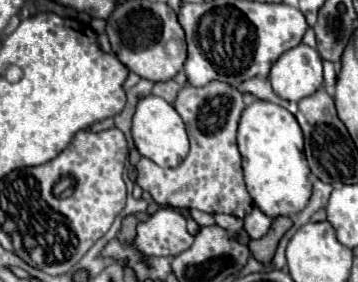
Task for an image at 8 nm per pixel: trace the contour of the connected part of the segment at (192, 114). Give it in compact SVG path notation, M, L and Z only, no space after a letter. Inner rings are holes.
M209 82L201 88L185 86L177 94L173 106L185 122L191 152L175 168L161 168L151 160L141 158L137 164L137 184L149 192L159 206L197 208L207 214L223 212L245 218L253 210L253 202L245 190L242 158L235 144L237 122L245 108L243 94L225 82Z

